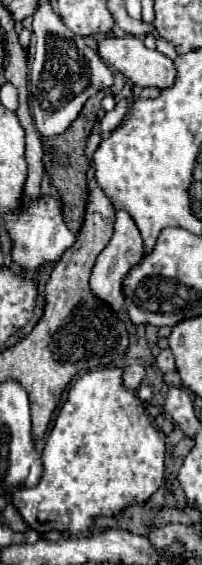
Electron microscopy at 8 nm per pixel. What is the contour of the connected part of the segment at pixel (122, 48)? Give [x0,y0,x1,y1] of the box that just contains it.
[98,36,176,90]

